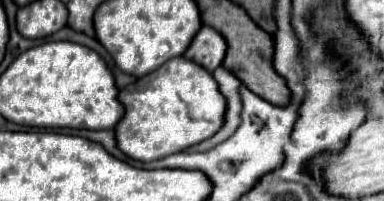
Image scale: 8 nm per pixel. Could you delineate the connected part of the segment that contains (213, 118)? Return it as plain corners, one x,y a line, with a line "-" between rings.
182,57
170,59
150,75
120,89
118,101
124,107
124,115
114,127
116,145
126,157
144,163
178,153
212,137
222,127
226,111
226,101
214,77

